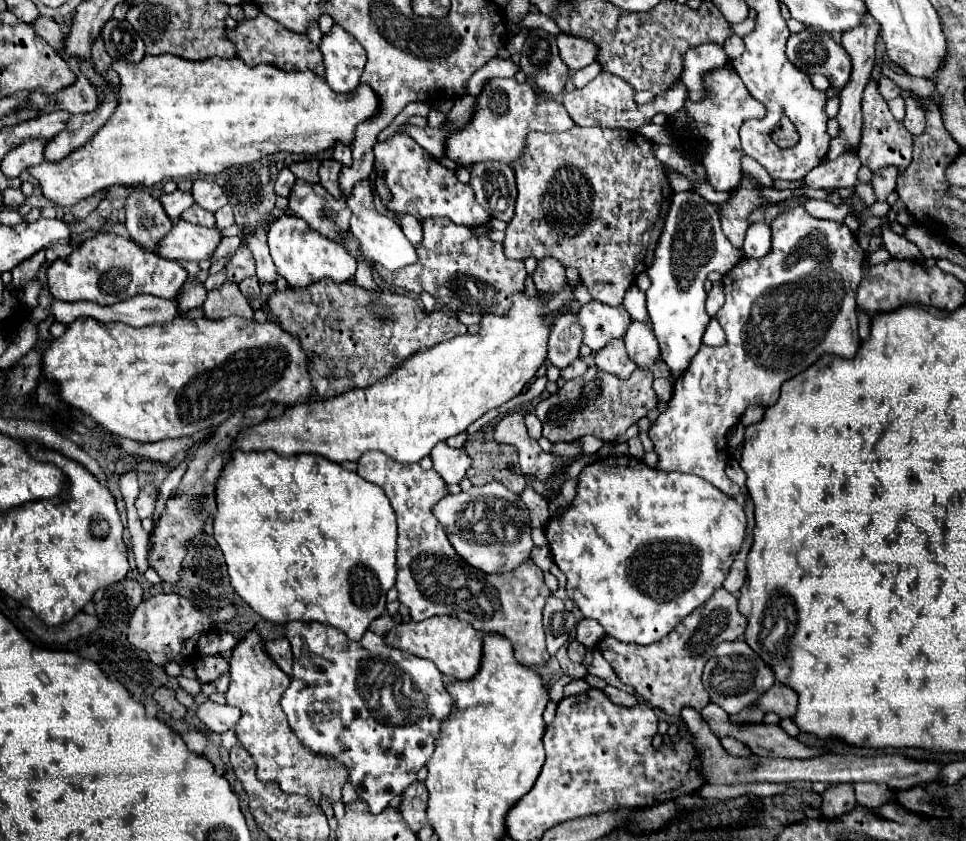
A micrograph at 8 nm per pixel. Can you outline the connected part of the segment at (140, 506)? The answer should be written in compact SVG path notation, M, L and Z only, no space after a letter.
M146 484L140 488L140 494L136 498L136 510L138 510L140 520L152 518L154 508L156 508L156 500L158 500L158 488L154 484Z

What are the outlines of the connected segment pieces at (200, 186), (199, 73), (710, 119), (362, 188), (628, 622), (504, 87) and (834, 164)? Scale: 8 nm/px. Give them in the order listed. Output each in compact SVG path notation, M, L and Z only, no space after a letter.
M196 180L192 186L192 196L196 204L200 204L204 210L210 212L218 212L228 204L228 198L222 192L222 188L216 182L208 182L208 180Z
M158 54L158 56L144 56L142 62L126 62L126 60L118 60L114 64L114 70L120 76L120 104L116 108L116 112L110 116L110 120L106 122L106 126L102 126L94 138L90 138L82 148L74 150L68 158L60 160L60 162L42 162L38 166L30 166L28 172L40 182L42 194L56 206L74 206L78 204L82 198L90 198L94 196L98 190L116 186L116 184L124 184L124 186L154 186L160 184L162 180L178 180L188 178L188 176L214 176L230 166L236 164L252 164L256 160L262 160L270 154L278 154L278 152L290 152L290 154L318 154L324 152L328 148L332 148L338 142L342 144L350 144L354 140L354 130L358 126L358 122L366 122L366 118L374 118L374 110L378 110L378 94L374 94L374 90L370 90L370 86L360 84L356 86L350 94L338 94L334 90L330 90L330 86L326 84L324 76L318 76L310 70L306 72L284 72L284 70L276 70L276 66L270 64L260 64L260 66L244 66L244 62L240 58L208 58L202 62L190 62L186 58L178 58L172 54Z
M730 64L722 70L710 72L706 76L706 88L708 88L708 96L698 104L688 100L680 112L668 118L668 126L678 136L682 148L690 146L690 138L700 138L700 142L706 142L700 146L702 148L700 164L704 164L708 172L710 186L718 192L728 192L734 190L742 178L742 170L740 170L742 146L740 146L738 130L744 120L762 118L766 110L756 98L752 98L752 94L746 90L744 82L738 78L738 74L732 70Z
M368 180L358 182L358 186L354 188L354 194L346 202L352 208L350 230L352 230L354 238L358 240L360 258L366 260L370 264L370 268L384 266L386 270L398 270L398 268L402 268L406 264L418 262L416 248L406 240L402 228L394 222L394 216L376 212L374 204L372 204L372 190L370 190L370 182Z
M630 454L606 456L606 458L600 458L600 460L584 466L584 470L578 476L576 498L570 502L570 506L562 514L558 514L554 518L558 522L558 526L544 526L544 532L546 532L546 538L548 538L548 546L550 546L554 564L568 578L568 584L566 584L568 598L576 602L576 606L580 608L584 618L598 620L608 636L614 636L620 642L634 642L634 644L654 644L654 642L662 640L668 632L672 632L676 628L676 624L684 616L688 616L694 608L702 606L712 596L712 592L722 586L724 578L730 572L734 556L738 554L738 550L744 542L744 536L746 536L746 514L734 498L722 494L716 486L712 486L704 478L698 478L698 476L692 476L692 474L662 472L658 468L646 466L642 460L638 460Z
M492 78L478 96L472 124L462 130L452 130L446 136L446 156L458 166L472 166L476 162L512 164L522 154L522 148L526 148L528 132L560 132L570 128L572 118L560 102L536 94L530 84L518 84L514 78Z
M844 152L836 160L822 160L810 174L804 178L806 188L852 188L852 198L856 200L856 208L866 212L870 210L856 192L856 174L860 168L860 158L856 152Z

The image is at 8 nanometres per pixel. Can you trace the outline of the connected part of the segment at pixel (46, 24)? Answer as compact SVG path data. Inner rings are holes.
M46 16L38 18L38 20L34 22L34 30L36 30L36 34L42 36L52 48L64 50L64 30L62 30L62 26L60 26L54 18L46 18Z

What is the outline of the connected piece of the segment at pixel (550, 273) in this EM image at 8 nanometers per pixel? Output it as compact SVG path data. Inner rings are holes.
M554 258L538 260L538 268L532 274L532 278L540 296L554 296L562 292L566 286L566 270Z

